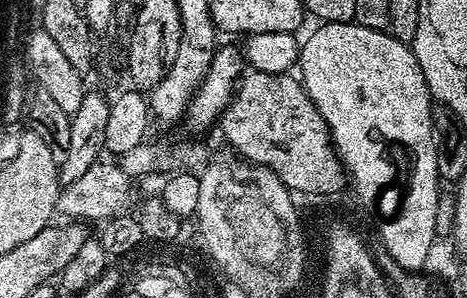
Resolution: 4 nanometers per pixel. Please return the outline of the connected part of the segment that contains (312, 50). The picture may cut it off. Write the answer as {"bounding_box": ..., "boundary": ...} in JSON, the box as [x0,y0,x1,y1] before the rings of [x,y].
{"bounding_box":[299,22,439,270],"boundary":[[[325,22],[317,27],[321,28],[315,29],[313,37],[300,45],[299,79],[321,109],[322,116],[332,125],[331,135],[343,153],[351,188],[353,184],[358,202],[373,215],[377,223],[376,235],[389,251],[393,263],[399,263],[406,270],[421,270],[427,250],[438,237],[434,219],[439,193],[433,141],[435,101],[429,94],[423,70],[412,47],[404,40],[396,40],[388,31],[367,30],[352,22]]]}

